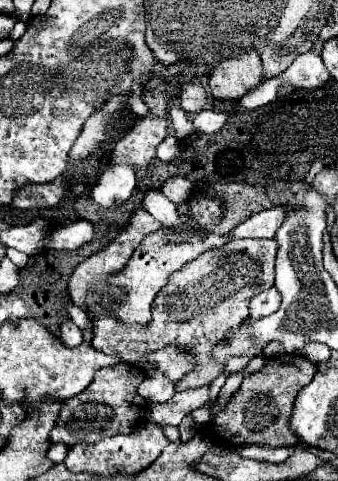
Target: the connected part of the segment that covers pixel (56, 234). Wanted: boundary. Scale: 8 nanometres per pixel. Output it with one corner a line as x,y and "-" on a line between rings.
75,222
71,226
57,228
45,236
45,246
49,248
81,248
93,238
93,224

